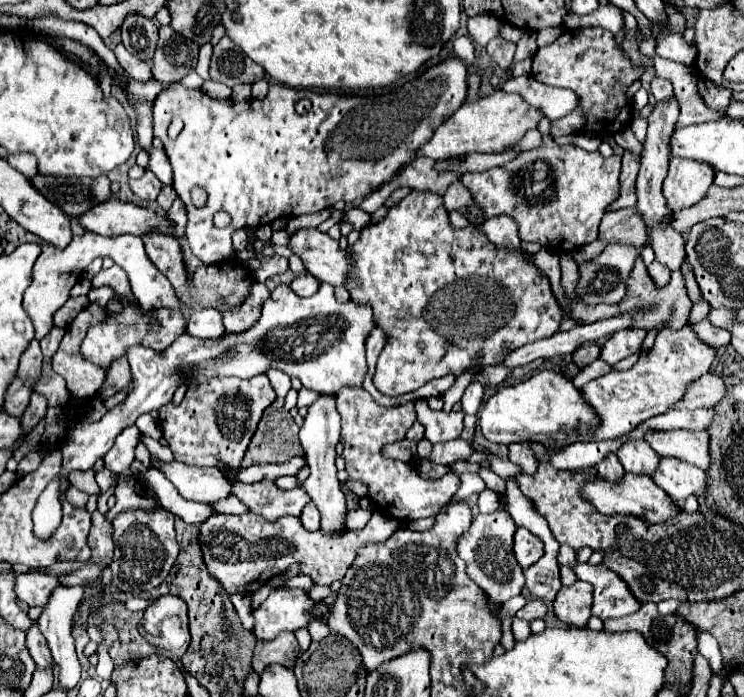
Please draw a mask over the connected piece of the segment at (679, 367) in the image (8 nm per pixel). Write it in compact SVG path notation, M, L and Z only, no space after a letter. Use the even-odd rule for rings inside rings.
M689 324L679 330L663 328L655 338L655 346L651 348L651 354L647 358L639 358L631 370L627 372L613 370L605 376L591 380L581 388L583 398L597 410L603 422L601 428L591 434L591 440L615 438L619 434L633 430L647 418L671 410L677 402L683 400L687 386L695 378L701 378L705 372L711 370L715 356L717 356L717 348L697 338L697 334Z

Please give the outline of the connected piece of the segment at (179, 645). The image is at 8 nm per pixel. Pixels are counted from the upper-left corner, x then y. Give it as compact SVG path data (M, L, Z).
M161 596L147 606L141 622L139 634L153 644L157 650L181 658L189 648L189 622L187 604L179 596Z

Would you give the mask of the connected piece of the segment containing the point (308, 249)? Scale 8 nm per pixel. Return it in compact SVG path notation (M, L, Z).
M317 228L297 230L291 236L289 248L303 258L307 272L331 286L343 286L353 270L353 256Z

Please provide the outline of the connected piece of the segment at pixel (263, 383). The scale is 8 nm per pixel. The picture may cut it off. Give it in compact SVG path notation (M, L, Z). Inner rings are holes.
M255 376L249 380L213 378L207 384L189 386L179 406L165 404L159 410L163 438L171 446L177 462L193 466L221 466L225 462L237 470L263 410L273 400L275 390L267 376Z

